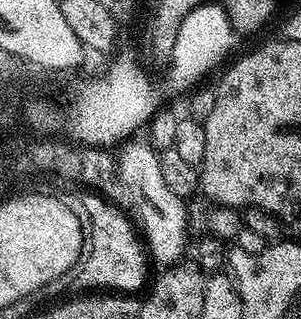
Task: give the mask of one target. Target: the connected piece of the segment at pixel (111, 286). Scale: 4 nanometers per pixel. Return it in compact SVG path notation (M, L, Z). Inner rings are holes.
M97 196L86 198L85 212L87 247L84 249L81 259L72 268L66 270L62 276L54 280L54 283L44 284L40 295L46 296L49 300L59 299L57 301L60 301L66 294L85 294L90 290L112 290L117 294L140 293L147 284L147 279L145 280L147 248L134 221L132 219L129 221L115 205L108 204L107 201L100 200ZM87 215L89 215L89 220ZM132 223L135 229L133 229ZM64 292L69 293L64 294Z

